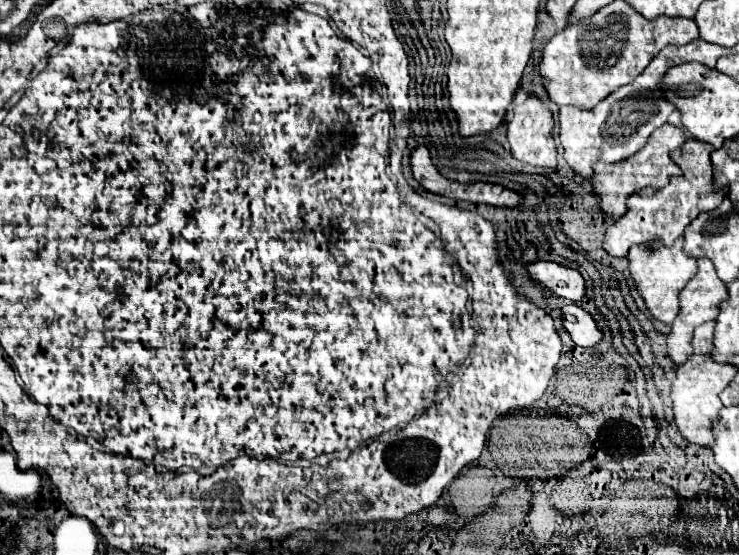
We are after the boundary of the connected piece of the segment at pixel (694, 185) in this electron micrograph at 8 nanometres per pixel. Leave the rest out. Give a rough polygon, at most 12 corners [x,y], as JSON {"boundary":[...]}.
{"boundary":[[689,137],[667,187],[635,191],[603,247],[673,245],[721,205],[711,145]]}

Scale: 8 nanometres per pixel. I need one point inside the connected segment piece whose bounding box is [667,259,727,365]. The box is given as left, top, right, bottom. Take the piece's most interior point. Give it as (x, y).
(700, 298)

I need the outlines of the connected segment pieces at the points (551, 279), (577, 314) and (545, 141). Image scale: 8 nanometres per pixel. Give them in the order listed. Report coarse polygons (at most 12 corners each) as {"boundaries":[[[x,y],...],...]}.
{"boundaries":[[[553,261],[527,267],[533,281],[555,295],[581,301],[585,279],[575,267]],[[575,303],[563,307],[563,327],[577,345],[601,343],[603,331]],[[537,95],[513,107],[515,159],[555,167],[553,113]]]}

